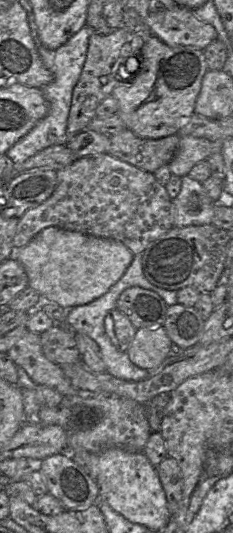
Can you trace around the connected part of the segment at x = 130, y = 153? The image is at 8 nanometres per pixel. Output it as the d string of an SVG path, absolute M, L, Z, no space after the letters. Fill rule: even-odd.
M125 129L110 137L108 154L144 171L154 173L170 163L179 142L179 134L156 140L142 139L131 130Z

